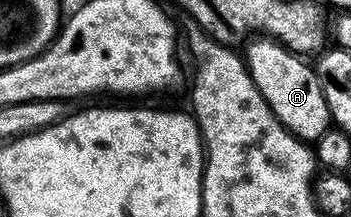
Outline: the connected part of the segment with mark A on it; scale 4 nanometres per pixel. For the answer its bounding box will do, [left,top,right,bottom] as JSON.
[243,37,331,141]

